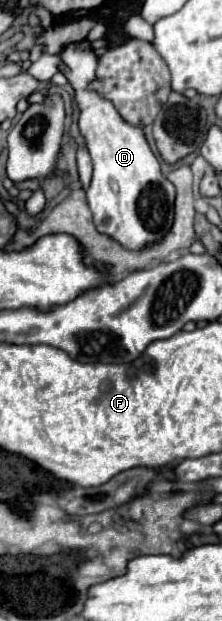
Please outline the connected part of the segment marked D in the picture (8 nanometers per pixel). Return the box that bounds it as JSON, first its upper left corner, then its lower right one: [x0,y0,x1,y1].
[60,41,176,251]

